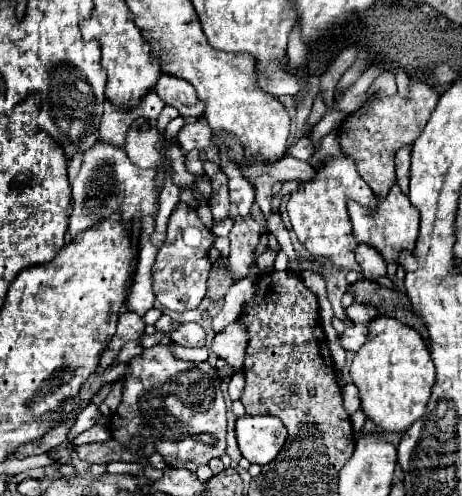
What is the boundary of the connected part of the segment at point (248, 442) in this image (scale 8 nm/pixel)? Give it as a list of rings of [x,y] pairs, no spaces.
[[[241,416],[235,424],[237,444],[249,462],[269,464],[285,444],[287,430],[275,416]]]

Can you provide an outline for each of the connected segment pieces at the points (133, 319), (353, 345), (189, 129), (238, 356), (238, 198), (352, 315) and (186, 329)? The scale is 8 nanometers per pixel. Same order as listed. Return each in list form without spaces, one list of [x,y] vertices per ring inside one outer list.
[[[123,312],[119,316],[119,322],[117,322],[117,332],[113,336],[113,340],[109,342],[107,350],[101,354],[101,360],[99,360],[99,368],[97,368],[97,374],[103,374],[115,360],[115,356],[119,354],[121,346],[129,340],[139,340],[139,336],[143,334],[145,330],[145,320],[135,314],[135,312]]]
[[[347,326],[343,334],[339,334],[341,338],[341,346],[345,350],[351,350],[351,352],[357,352],[363,342],[367,340],[367,326]]]
[[[199,118],[193,124],[185,124],[177,136],[179,146],[189,152],[189,150],[205,150],[209,146],[215,146],[215,134],[211,134],[211,128],[207,126],[205,118]]]
[[[233,322],[223,332],[215,334],[215,338],[211,342],[211,350],[219,358],[223,358],[233,368],[233,372],[241,372],[247,340],[249,340],[247,328],[241,326],[239,322]]]
[[[221,148],[219,154],[221,154],[221,168],[229,178],[229,200],[231,200],[229,218],[249,216],[249,210],[255,202],[255,190],[247,182],[247,178],[243,178],[243,174],[241,174],[243,166],[237,166],[237,164],[229,162],[225,148]]]
[[[353,302],[347,310],[347,316],[353,324],[369,324],[379,312],[375,310],[375,306],[371,304],[361,304],[361,302]]]
[[[185,322],[172,332],[171,339],[183,347],[204,347],[205,330],[195,322]]]

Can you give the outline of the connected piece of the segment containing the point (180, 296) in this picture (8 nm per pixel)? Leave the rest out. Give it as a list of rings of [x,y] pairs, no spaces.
[[[179,202],[169,218],[167,238],[161,244],[153,264],[153,292],[163,308],[183,312],[197,308],[203,302],[207,292],[207,276],[211,270],[211,262],[207,256],[211,246],[213,236],[205,228],[197,212],[191,210],[191,206],[183,206],[183,202]]]

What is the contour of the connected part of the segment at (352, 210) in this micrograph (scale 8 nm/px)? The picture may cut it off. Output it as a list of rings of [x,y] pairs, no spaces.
[[[397,184],[389,190],[389,194],[385,198],[379,198],[377,206],[371,210],[359,206],[357,202],[347,202],[347,208],[349,208],[349,218],[353,222],[355,240],[377,248],[387,262],[397,260],[401,250],[415,248],[415,240],[417,240],[417,232],[419,232],[419,210],[415,210],[415,206],[411,206],[409,198],[399,190]]]

